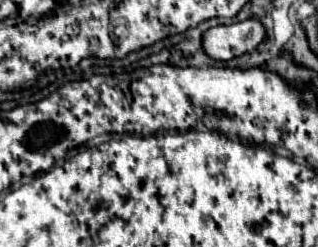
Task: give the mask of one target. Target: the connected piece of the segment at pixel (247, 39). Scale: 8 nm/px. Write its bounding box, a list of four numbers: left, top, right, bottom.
[203,19,265,61]

